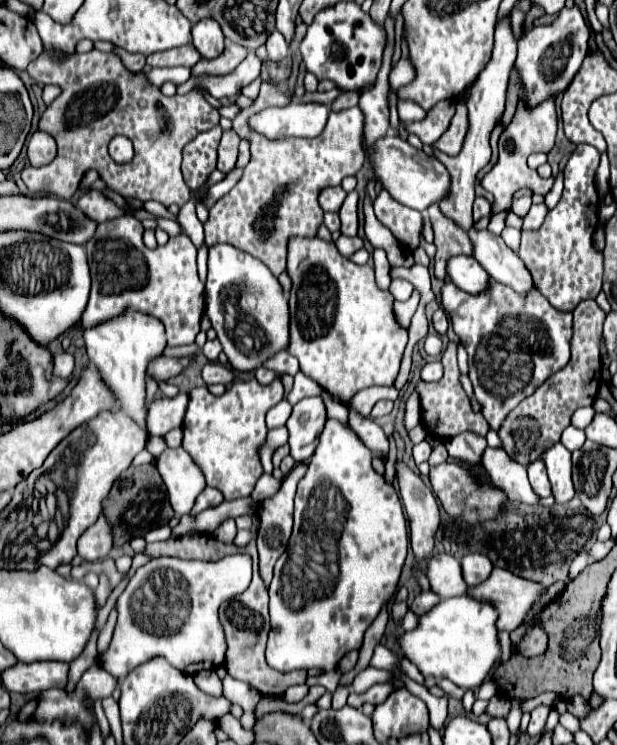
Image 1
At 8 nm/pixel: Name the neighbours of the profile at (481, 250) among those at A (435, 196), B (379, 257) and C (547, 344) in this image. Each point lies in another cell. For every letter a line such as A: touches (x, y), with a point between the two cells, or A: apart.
A: apart
B: apart
C: touches (511, 288)

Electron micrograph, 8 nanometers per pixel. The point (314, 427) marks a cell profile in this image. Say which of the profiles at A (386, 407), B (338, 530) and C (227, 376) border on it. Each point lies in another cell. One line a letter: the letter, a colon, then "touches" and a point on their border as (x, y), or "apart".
A: apart
B: touches (318, 440)
C: apart

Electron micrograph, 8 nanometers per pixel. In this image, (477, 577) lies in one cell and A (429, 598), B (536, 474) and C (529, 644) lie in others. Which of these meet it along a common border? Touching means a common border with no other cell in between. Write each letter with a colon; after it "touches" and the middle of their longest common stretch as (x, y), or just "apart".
A: apart
B: apart
C: apart

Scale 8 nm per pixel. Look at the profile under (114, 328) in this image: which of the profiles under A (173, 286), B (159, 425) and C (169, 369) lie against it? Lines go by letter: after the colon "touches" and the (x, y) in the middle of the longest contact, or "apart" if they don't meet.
A: touches (136, 310)
B: touches (145, 418)
C: touches (148, 363)

